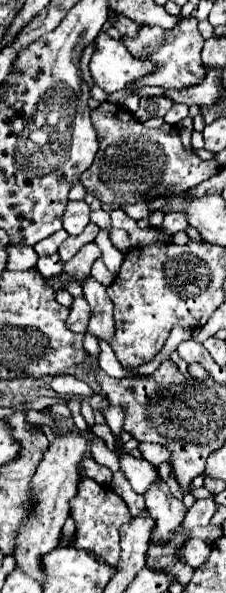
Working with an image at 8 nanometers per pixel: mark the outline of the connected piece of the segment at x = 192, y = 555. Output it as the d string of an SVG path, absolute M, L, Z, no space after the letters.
M190 538L180 550L176 550L176 556L182 558L188 566L202 566L208 560L210 554L210 544L198 538Z

